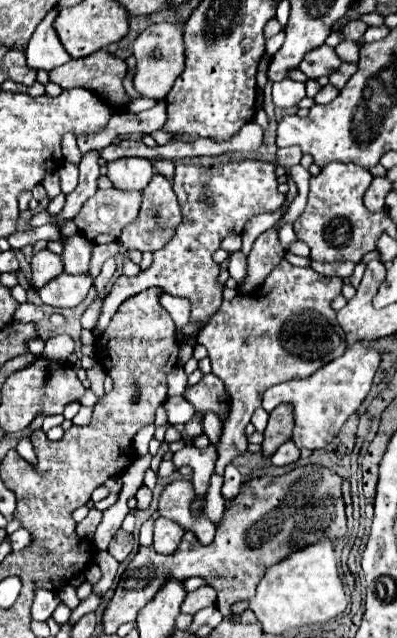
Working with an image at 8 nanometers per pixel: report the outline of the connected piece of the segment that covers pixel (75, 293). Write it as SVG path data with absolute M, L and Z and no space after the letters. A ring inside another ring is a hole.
M59 274L49 284L39 290L43 304L53 308L69 308L77 306L93 286L93 278L89 274Z

